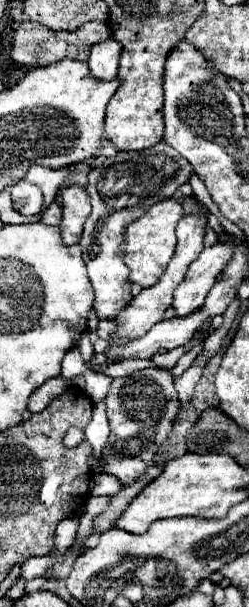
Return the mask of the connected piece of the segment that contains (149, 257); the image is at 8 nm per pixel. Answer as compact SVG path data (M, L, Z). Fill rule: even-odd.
M165 199L157 205L153 205L145 215L141 215L133 225L127 227L127 247L123 261L131 269L129 281L139 283L141 287L151 287L159 281L163 275L167 263L171 261L175 253L175 225L183 217L183 207L175 199Z

